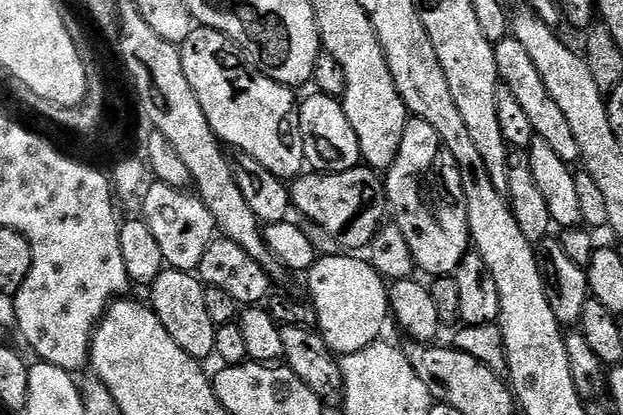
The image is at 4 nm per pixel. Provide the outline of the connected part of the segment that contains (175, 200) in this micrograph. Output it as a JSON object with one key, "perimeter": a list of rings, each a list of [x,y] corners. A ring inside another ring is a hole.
{"perimeter":[[[150,186],[142,194],[142,220],[156,241],[158,252],[164,257],[164,266],[173,266],[176,270],[199,271],[202,256],[206,256],[208,245],[214,241],[214,223],[204,203],[191,193],[179,192],[169,186]]]}

